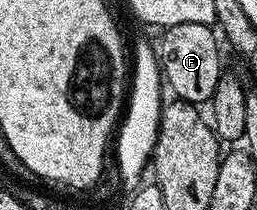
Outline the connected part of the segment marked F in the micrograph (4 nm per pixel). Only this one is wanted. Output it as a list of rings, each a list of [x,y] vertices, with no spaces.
[[[185,22],[184,25],[172,25],[161,34],[160,46],[161,75],[165,83],[170,83],[173,95],[195,106],[205,105],[214,97],[216,82],[224,75],[222,56],[218,53],[219,37],[214,37],[215,29],[200,22]]]

